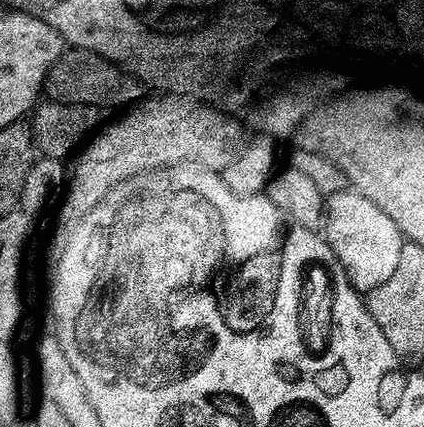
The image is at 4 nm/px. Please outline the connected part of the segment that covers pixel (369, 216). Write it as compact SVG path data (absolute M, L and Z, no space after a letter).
M345 188L327 199L322 234L334 256L338 256L352 287L361 292L378 288L390 280L394 268L398 268L398 256L402 256L406 241L398 224L394 224L382 208L370 204L370 200L351 188Z

